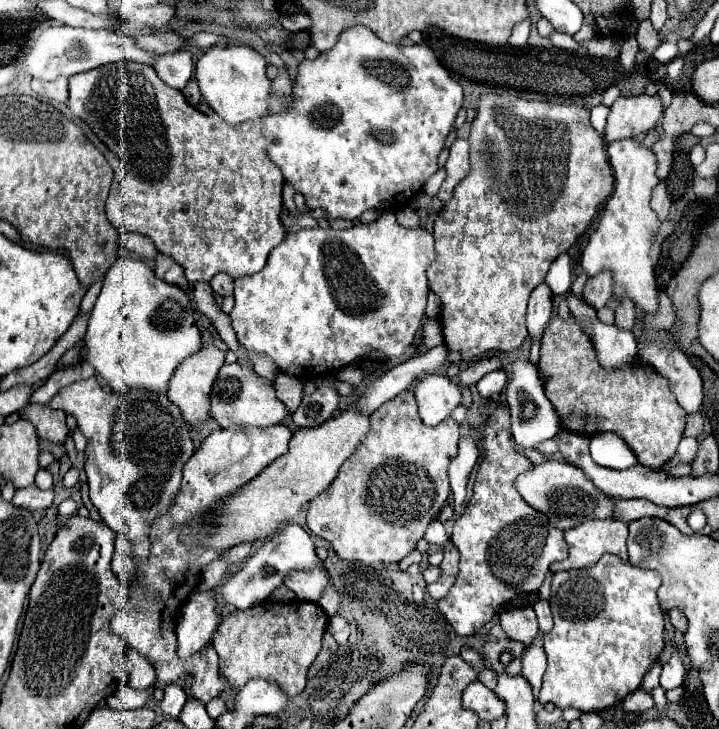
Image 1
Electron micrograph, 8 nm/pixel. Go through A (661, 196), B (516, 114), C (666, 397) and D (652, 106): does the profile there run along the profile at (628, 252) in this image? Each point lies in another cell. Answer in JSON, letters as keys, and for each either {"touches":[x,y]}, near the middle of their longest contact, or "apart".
{"A":{"touches":[650,202]},"B":{"touches":[612,176]},"C":"apart","D":{"touches":[622,139]}}

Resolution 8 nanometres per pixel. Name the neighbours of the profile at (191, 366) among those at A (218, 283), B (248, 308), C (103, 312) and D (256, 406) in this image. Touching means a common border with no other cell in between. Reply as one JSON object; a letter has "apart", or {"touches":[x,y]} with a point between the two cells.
{"A":"apart","B":"apart","C":{"touches":[180,363]},"D":{"touches":[211,390]}}

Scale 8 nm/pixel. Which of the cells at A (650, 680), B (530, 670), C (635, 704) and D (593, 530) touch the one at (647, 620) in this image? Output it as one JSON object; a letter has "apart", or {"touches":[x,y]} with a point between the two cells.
{"A":{"touches":[646,671]},"B":{"touches":[545,670]},"C":{"touches":[630,693]},"D":{"touches":[595,563]}}

